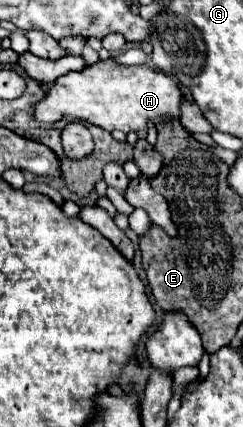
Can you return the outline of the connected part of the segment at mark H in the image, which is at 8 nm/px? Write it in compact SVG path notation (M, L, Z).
M106 59L106 61L94 63L92 67L86 67L82 71L70 71L70 73L58 77L54 81L54 85L50 87L46 99L42 99L36 105L34 117L38 121L52 123L52 121L58 121L62 115L70 115L74 119L90 121L90 123L106 129L108 133L118 129L118 131L124 131L124 133L134 131L138 135L146 135L146 129L148 129L150 123L158 125L158 123L164 123L164 121L178 121L178 117L180 117L180 103L182 103L180 87L178 87L176 79L172 79L168 73L152 69L148 65L128 67L128 65L118 65L112 59Z

